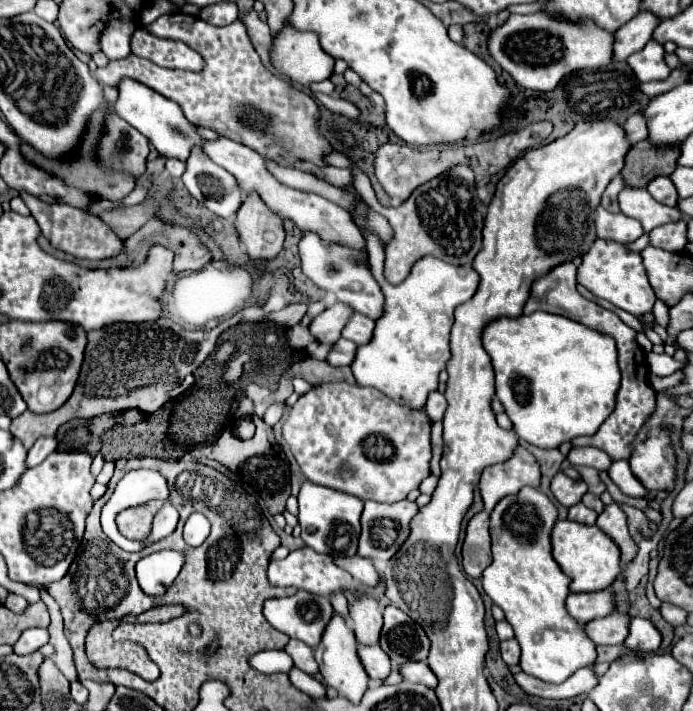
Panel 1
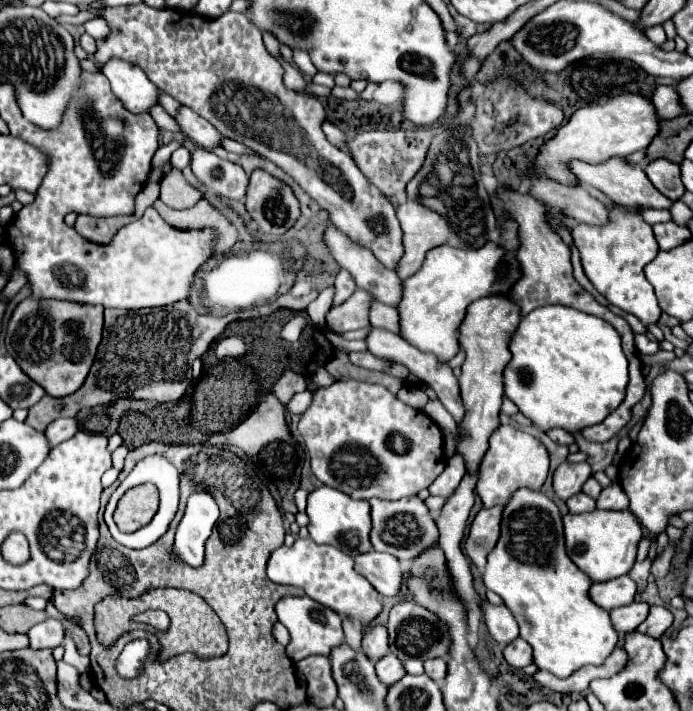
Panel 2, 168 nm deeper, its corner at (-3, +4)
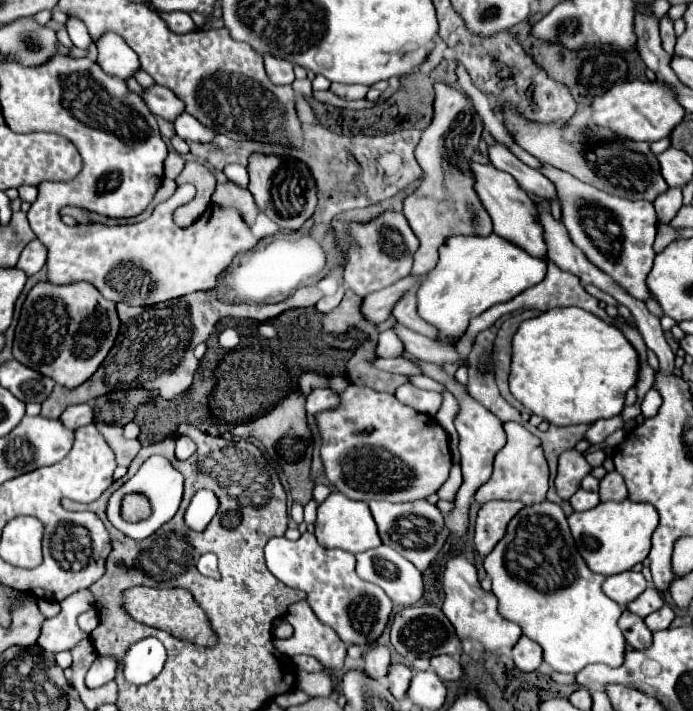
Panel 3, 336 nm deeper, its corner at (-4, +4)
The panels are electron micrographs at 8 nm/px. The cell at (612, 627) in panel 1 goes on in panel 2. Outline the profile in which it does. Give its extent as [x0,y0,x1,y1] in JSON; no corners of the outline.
[610,603,650,633]

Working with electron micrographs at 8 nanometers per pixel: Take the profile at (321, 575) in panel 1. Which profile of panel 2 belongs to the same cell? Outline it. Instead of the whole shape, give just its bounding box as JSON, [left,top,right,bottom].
[268,537,382,625]

